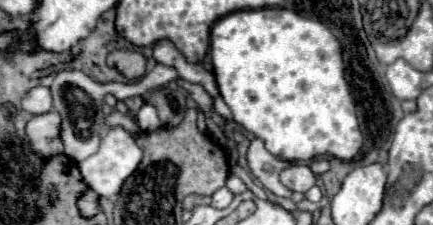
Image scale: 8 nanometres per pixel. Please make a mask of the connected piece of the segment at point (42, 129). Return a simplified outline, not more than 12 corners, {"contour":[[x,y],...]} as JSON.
{"contour":[[58,112],[32,116],[30,148],[40,158],[62,154]]}

